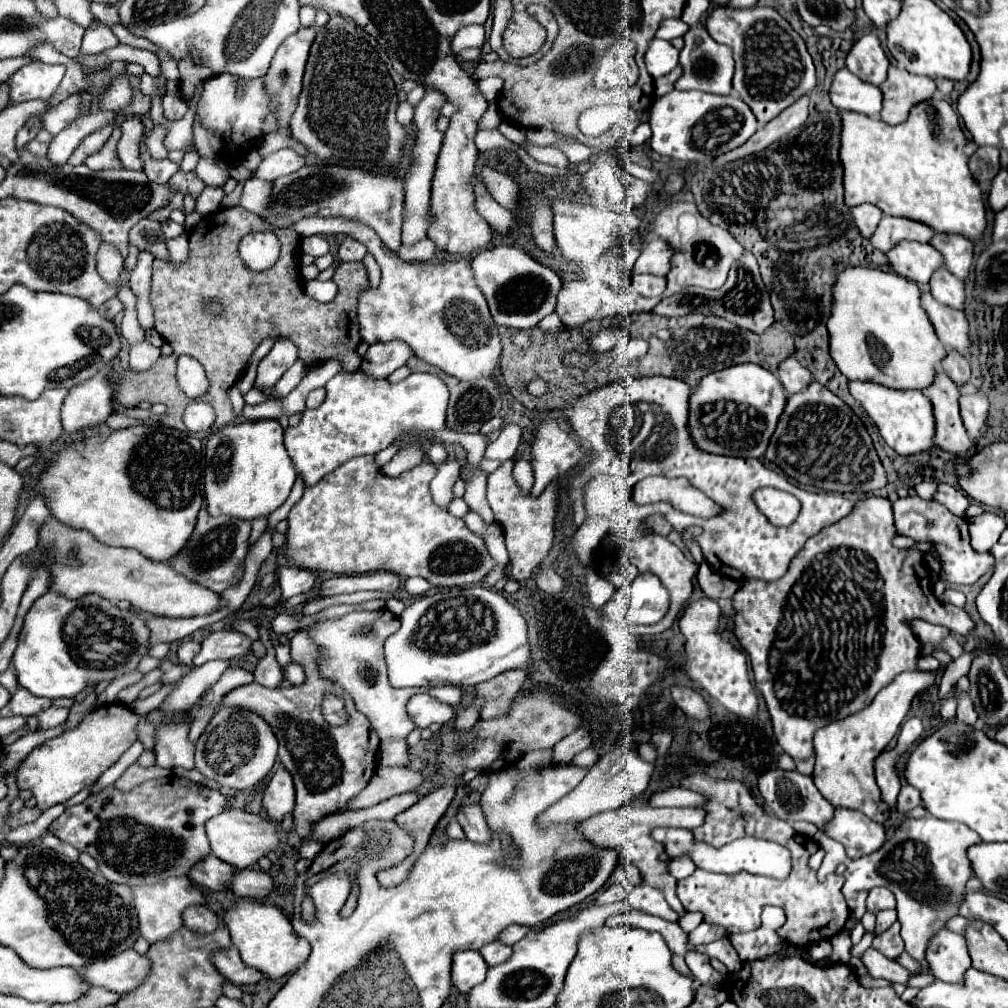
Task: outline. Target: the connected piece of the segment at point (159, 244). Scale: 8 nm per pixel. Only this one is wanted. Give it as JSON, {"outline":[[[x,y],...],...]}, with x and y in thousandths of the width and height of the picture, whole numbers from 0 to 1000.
{"outline":[[[140,217],[128,231],[128,239],[134,241],[140,249],[148,249],[152,251],[156,257],[168,257],[168,249],[164,243],[164,233],[160,229],[160,221],[146,217]]]}

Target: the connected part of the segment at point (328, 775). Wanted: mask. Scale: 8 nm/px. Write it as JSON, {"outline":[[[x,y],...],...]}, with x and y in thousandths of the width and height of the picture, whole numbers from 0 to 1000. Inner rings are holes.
{"outline":[[[305,624],[295,626],[289,634],[289,654],[301,662],[303,678],[275,684],[267,684],[257,678],[239,680],[227,686],[213,703],[213,705],[221,701],[247,703],[259,709],[273,725],[279,745],[277,753],[293,773],[291,822],[300,834],[307,834],[310,821],[314,815],[328,807],[340,805],[344,797],[362,783],[362,779],[372,767],[372,749],[374,749],[374,745],[366,747],[364,741],[366,735],[376,735],[374,727],[366,719],[366,713],[362,713],[352,701],[350,705],[346,705],[346,715],[338,721],[330,721],[320,713],[318,707],[320,691],[324,688],[340,689],[340,684],[314,668],[313,660],[314,648],[316,646],[313,638],[307,634]]]}

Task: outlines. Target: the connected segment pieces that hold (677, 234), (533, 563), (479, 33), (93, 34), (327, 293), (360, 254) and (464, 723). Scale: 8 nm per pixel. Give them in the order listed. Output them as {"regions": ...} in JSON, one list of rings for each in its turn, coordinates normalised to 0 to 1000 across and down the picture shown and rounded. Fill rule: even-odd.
{"regions":[[[[680,199],[664,201],[664,205],[652,213],[648,225],[656,237],[662,237],[672,247],[666,269],[662,273],[662,287],[658,295],[674,291],[676,287],[684,283],[693,283],[699,287],[713,287],[719,281],[725,263],[737,253],[737,245],[727,237],[727,233],[719,229],[717,225],[703,221],[691,209],[689,201],[680,201]]],[[[501,457],[495,461],[493,467],[485,471],[483,479],[483,497],[491,509],[491,517],[499,521],[501,541],[507,555],[507,572],[513,576],[521,576],[527,572],[529,564],[543,553],[549,533],[551,533],[551,511],[553,511],[553,479],[545,479],[537,493],[529,495],[525,491],[517,491],[517,485],[511,481],[507,471],[511,457]]],[[[465,25],[465,27],[459,27],[447,41],[447,51],[451,55],[451,59],[459,64],[459,59],[457,59],[457,51],[459,49],[465,49],[465,47],[479,47],[481,43],[481,29],[479,25]]],[[[94,23],[92,27],[88,27],[84,31],[84,39],[82,39],[82,47],[80,53],[82,55],[98,55],[106,49],[112,49],[116,45],[116,37],[112,35],[112,31],[100,23]]],[[[303,279],[301,281],[303,285],[303,291],[318,301],[324,301],[328,299],[332,293],[334,293],[334,283],[330,279]]],[[[342,235],[336,243],[336,255],[338,259],[358,259],[362,255],[362,243],[356,243],[350,235]]],[[[467,699],[465,703],[459,703],[457,707],[452,709],[451,723],[453,723],[455,727],[463,727],[463,725],[473,717],[473,713],[475,713],[475,707],[473,707],[473,703]]]]}

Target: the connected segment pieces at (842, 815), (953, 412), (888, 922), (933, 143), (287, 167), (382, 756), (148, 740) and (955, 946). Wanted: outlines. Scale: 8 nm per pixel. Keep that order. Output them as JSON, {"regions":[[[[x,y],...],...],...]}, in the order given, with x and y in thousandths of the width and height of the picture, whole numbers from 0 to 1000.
{"regions":[[[[828,803],[828,811],[818,824],[840,842],[840,850],[850,852],[870,844],[878,836],[878,820],[852,805]]],[[[932,368],[928,374],[928,380],[916,388],[928,404],[928,416],[930,416],[930,432],[928,439],[932,445],[943,449],[943,451],[957,451],[965,443],[965,438],[959,432],[959,426],[955,424],[953,412],[951,412],[951,386],[949,382]]],[[[888,902],[870,906],[870,914],[868,914],[868,922],[866,922],[866,926],[868,926],[868,928],[876,926],[876,924],[878,924],[878,922],[882,922],[888,914],[890,914],[890,904],[888,904]]],[[[930,96],[916,100],[904,110],[902,120],[896,120],[888,126],[874,118],[842,110],[836,110],[834,118],[834,162],[838,168],[838,201],[842,205],[864,201],[870,203],[878,213],[918,221],[928,231],[947,231],[963,239],[975,235],[979,225],[979,205],[975,199],[975,189],[961,170],[961,156],[967,152],[969,144],[961,140],[959,146],[959,136],[951,124],[951,114],[939,100]]],[[[277,148],[259,160],[259,164],[253,170],[253,176],[263,180],[273,180],[275,176],[281,176],[299,168],[301,164],[303,164],[303,158],[295,154],[291,148]]],[[[388,733],[388,735],[378,735],[376,739],[376,755],[378,759],[396,759],[396,761],[404,761],[406,759],[406,741],[404,735],[398,733]]],[[[142,711],[138,715],[138,733],[140,737],[146,741],[146,743],[152,743],[154,741],[154,721],[148,719]]],[[[939,922],[932,924],[922,936],[920,953],[930,971],[938,975],[953,975],[957,969],[957,961],[963,959],[957,930]]]]}

